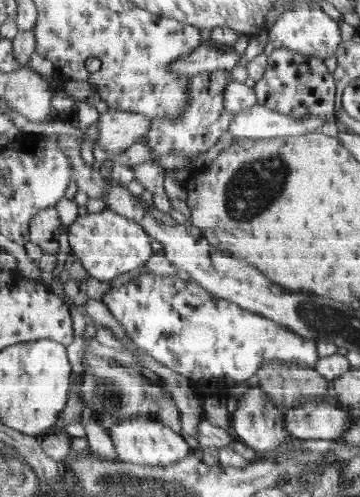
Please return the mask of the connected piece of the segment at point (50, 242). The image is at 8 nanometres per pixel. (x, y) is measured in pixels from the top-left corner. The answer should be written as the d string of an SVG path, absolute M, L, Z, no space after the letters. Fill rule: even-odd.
M54 207L42 209L30 224L31 242L41 248L43 254L57 255L60 251L60 217Z

